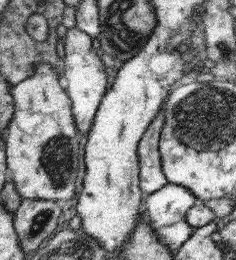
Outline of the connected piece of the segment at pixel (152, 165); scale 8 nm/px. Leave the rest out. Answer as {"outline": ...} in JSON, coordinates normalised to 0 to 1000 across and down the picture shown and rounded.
{"outline":[[[699,396],[682,400],[678,431],[657,446],[623,508],[593,538],[581,577],[589,623],[589,712],[619,750],[682,727],[712,696],[686,662],[686,619],[669,577],[682,496],[695,477]]]}

